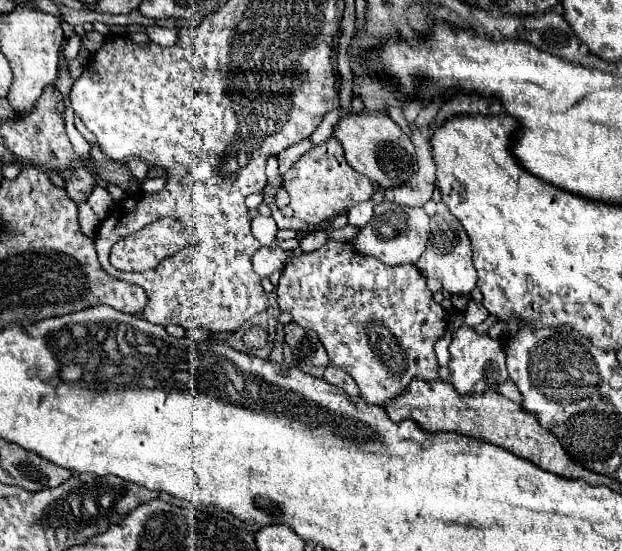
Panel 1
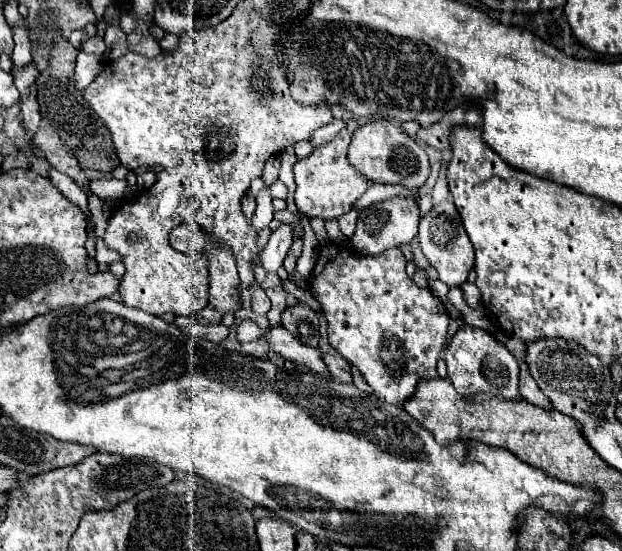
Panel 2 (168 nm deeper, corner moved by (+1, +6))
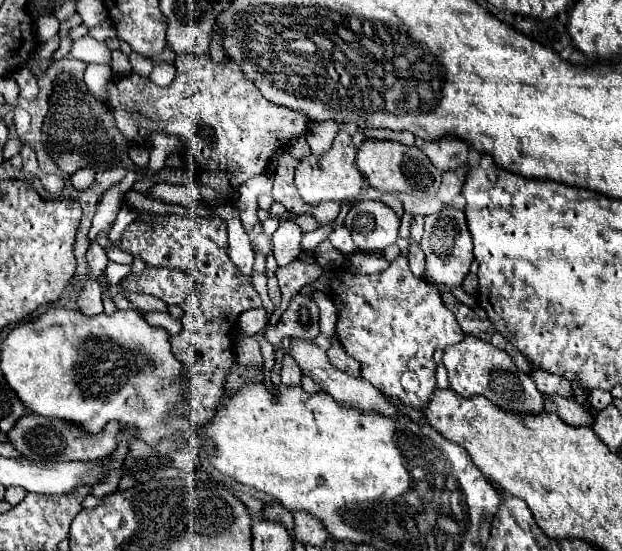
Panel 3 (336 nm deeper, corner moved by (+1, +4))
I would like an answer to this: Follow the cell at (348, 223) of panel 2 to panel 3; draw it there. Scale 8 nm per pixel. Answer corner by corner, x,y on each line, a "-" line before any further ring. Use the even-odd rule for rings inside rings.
338,226
338,228
328,236
328,240
330,240
342,254
346,254
346,256
350,256
352,252
356,252
354,242
350,240
350,232
346,232
346,228
342,228
342,226

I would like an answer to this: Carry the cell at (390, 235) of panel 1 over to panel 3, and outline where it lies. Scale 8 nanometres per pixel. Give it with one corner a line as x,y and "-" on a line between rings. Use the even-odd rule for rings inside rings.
362,200
348,210
344,226
358,250
384,250
396,242
400,218
384,202

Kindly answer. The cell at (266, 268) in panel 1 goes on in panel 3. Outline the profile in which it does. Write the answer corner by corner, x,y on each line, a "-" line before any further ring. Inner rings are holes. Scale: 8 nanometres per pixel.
282,220
278,230
272,236
272,244
274,244
274,258
278,262
278,266
286,266
294,260
298,260
302,248
300,248
300,240
302,240
302,230
294,220

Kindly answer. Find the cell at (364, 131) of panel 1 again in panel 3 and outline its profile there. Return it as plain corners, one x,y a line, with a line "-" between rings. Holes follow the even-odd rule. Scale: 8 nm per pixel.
366,140
356,154
356,166
366,174
368,184
380,192
398,192
398,194
426,194
426,190
438,190
442,174
430,164
428,156
418,152
418,148
406,148
394,142

